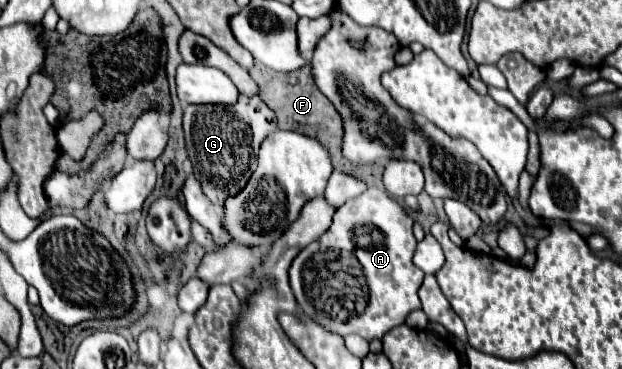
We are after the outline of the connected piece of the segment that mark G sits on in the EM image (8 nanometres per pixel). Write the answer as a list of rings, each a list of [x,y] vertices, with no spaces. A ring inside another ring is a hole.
[[[243,96],[235,104],[191,104],[183,114],[183,130],[193,172],[203,184],[203,192],[215,206],[223,206],[229,194],[237,194],[257,168],[261,142],[277,130],[271,108],[257,96]]]

